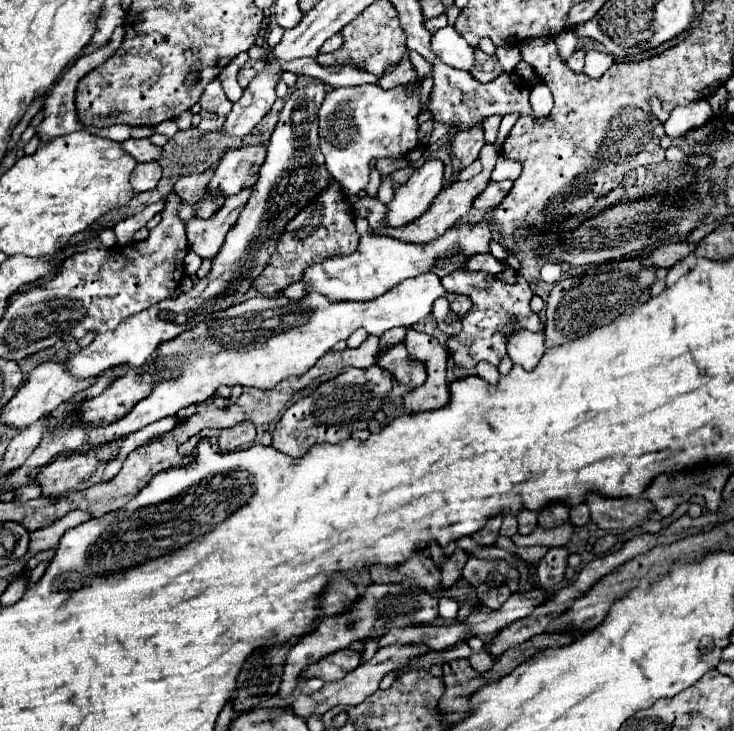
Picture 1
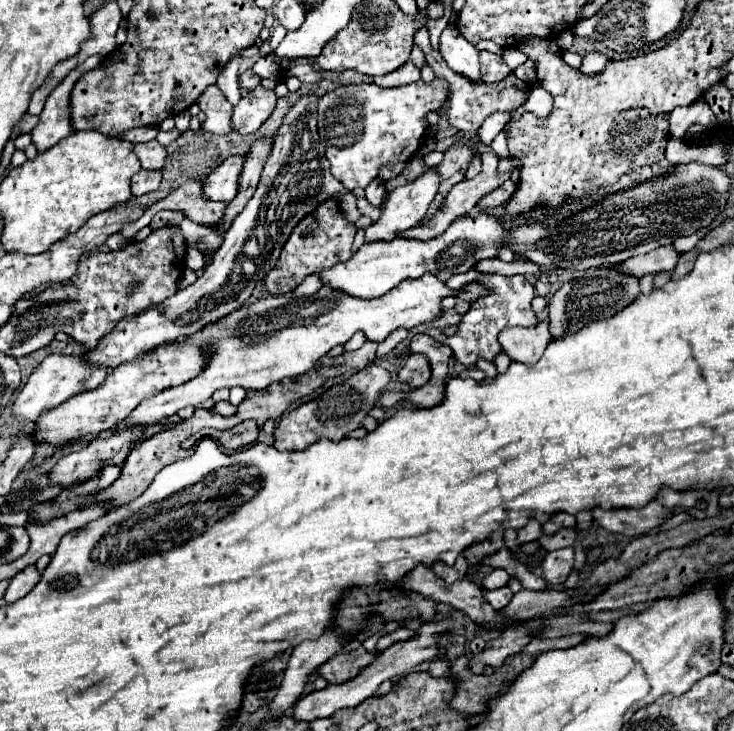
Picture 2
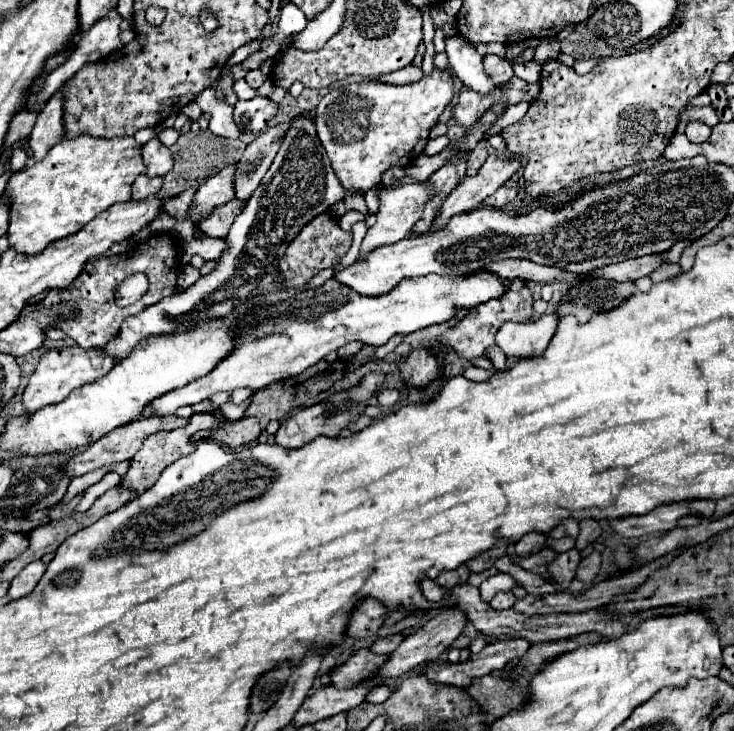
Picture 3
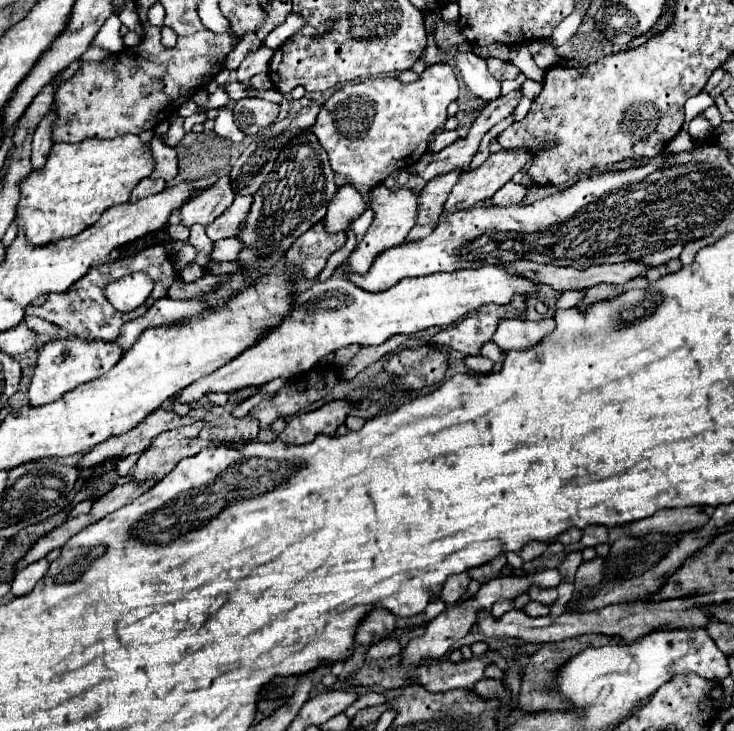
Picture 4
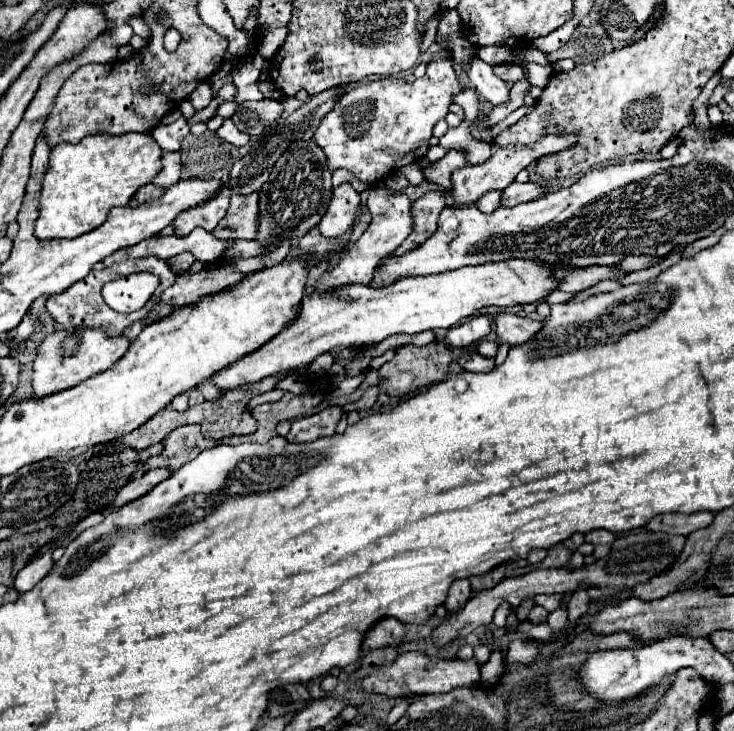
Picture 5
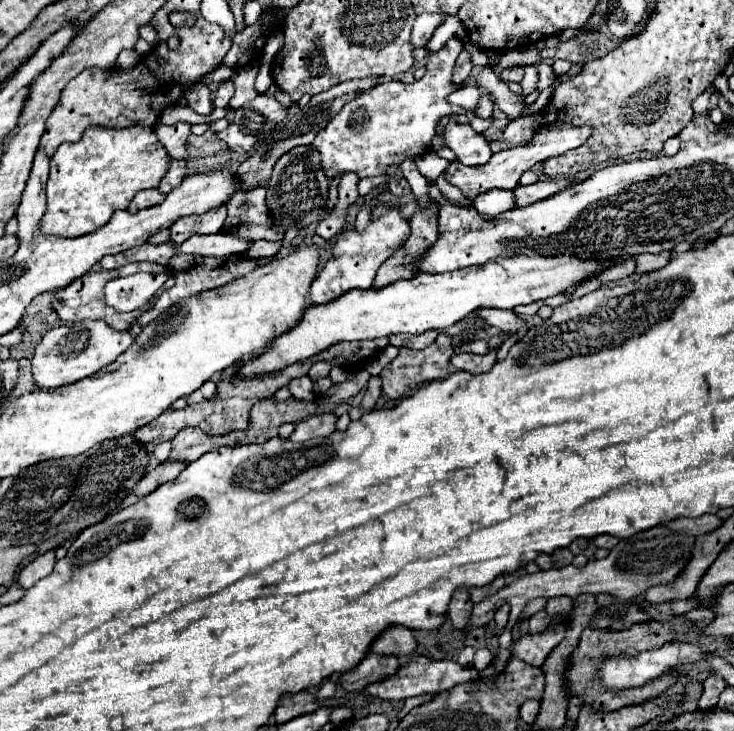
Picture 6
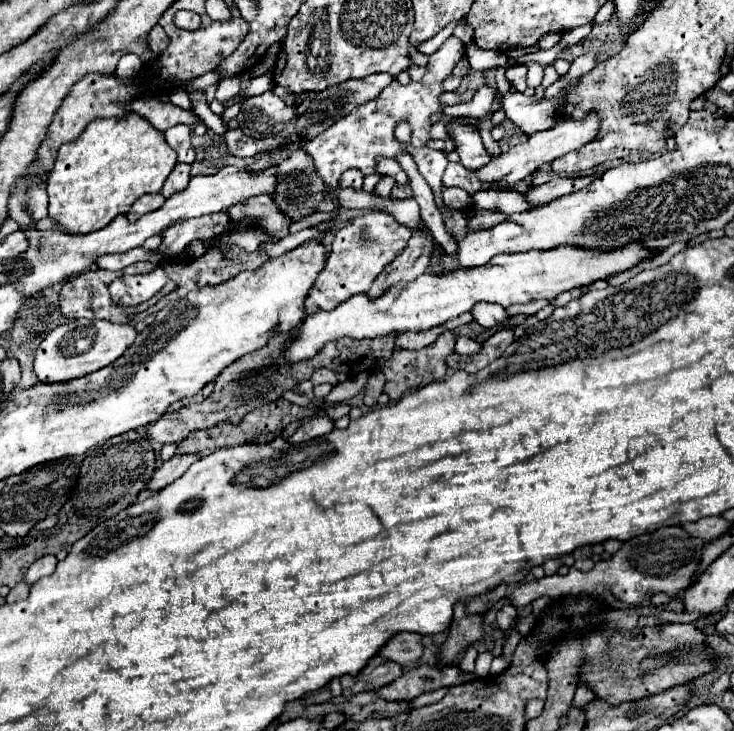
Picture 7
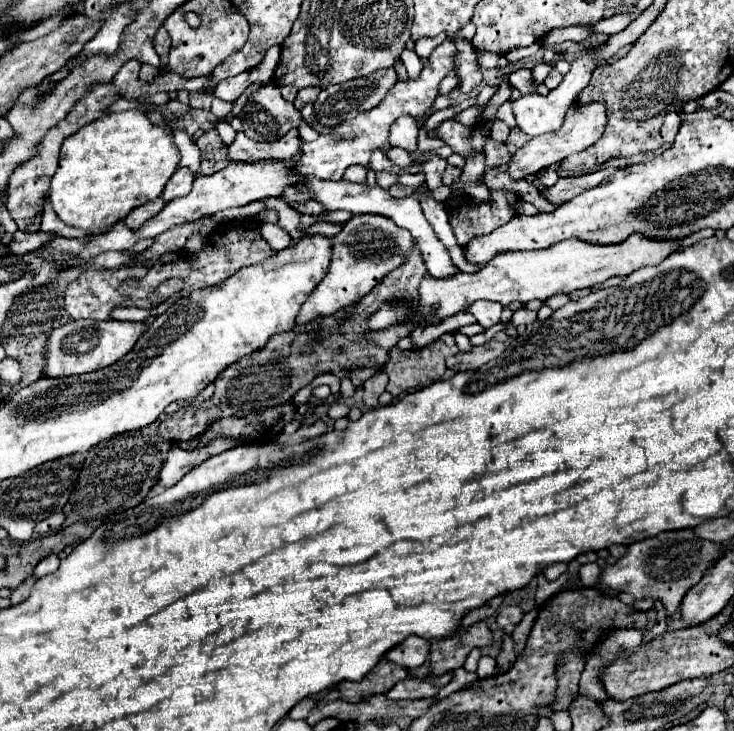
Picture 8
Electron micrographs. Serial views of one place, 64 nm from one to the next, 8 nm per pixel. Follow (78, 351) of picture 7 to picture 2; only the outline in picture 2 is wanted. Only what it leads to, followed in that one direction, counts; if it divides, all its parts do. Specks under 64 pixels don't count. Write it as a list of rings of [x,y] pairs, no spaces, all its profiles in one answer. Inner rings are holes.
[[[50,354],[42,360],[42,364],[36,366],[36,370],[30,374],[28,382],[20,390],[18,398],[12,404],[12,416],[20,422],[36,422],[44,410],[52,410],[84,390],[94,390],[98,384],[104,382],[104,378],[106,378],[106,370],[86,366],[82,362],[82,356]]]

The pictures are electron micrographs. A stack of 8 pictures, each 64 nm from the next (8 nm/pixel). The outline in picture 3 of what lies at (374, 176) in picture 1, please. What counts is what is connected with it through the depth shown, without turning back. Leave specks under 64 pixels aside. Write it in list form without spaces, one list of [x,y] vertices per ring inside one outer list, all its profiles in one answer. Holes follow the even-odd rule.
[[[380,186],[370,188],[370,190],[364,194],[364,198],[366,198],[366,204],[368,204],[370,214],[376,214],[378,208],[380,208]]]

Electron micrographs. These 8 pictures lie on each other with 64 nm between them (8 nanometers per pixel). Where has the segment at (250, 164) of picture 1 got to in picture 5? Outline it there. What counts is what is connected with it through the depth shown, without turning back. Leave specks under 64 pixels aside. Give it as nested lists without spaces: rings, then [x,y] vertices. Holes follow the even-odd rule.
[[[222,186],[212,200],[206,200],[204,204],[198,204],[194,208],[188,208],[184,212],[180,212],[174,220],[174,228],[178,232],[178,236],[188,236],[188,232],[192,232],[192,228],[202,226],[204,230],[214,228],[220,218],[226,216],[228,204],[230,204],[230,188]]]

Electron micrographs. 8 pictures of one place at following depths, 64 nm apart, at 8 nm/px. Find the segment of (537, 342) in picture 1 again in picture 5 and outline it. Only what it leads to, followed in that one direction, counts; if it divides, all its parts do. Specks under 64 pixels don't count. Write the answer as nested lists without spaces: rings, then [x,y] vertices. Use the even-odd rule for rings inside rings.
[[[502,314],[494,318],[496,324],[496,342],[498,344],[510,344],[510,346],[520,346],[528,340],[532,340],[542,328],[544,320],[532,320],[532,318],[522,318],[516,314]]]

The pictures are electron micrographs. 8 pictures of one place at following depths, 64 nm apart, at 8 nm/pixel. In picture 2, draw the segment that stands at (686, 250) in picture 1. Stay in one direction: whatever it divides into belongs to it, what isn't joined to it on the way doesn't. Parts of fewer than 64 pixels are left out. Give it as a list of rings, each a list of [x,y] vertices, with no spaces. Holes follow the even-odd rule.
[[[670,244],[670,246],[656,248],[644,256],[634,256],[634,258],[626,260],[624,264],[620,264],[618,270],[624,274],[632,274],[632,276],[642,278],[644,274],[670,272],[676,266],[678,258],[680,258],[680,252],[676,252],[674,246]]]

